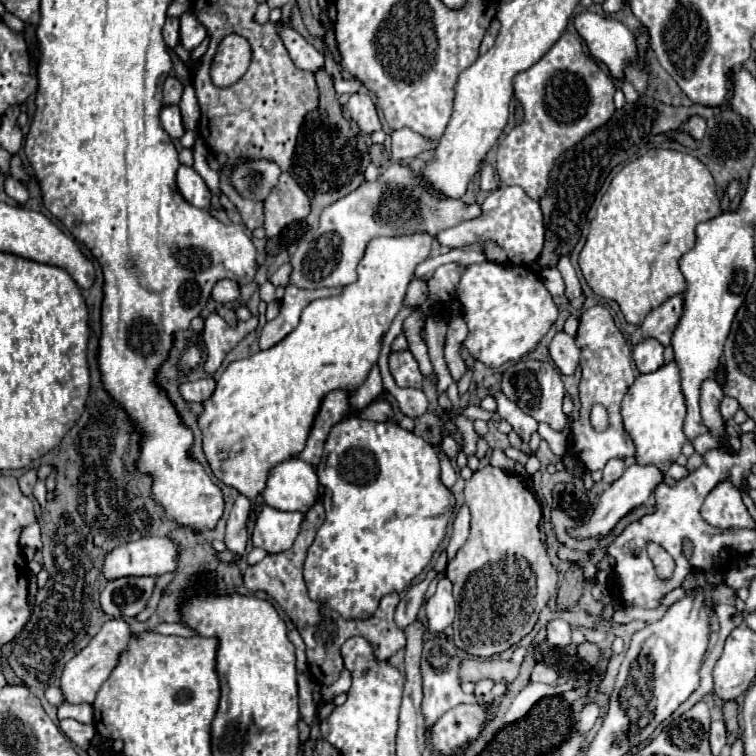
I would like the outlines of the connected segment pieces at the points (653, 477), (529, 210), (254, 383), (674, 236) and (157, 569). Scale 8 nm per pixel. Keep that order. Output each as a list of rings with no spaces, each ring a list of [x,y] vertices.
[[[632,464],[624,470],[624,474],[614,482],[610,484],[610,488],[602,494],[590,522],[586,522],[584,526],[580,528],[574,528],[570,530],[570,536],[578,536],[578,538],[586,538],[586,536],[596,536],[596,538],[604,538],[612,528],[614,524],[626,516],[632,508],[644,504],[648,500],[648,496],[654,492],[654,488],[664,480],[664,474],[660,468],[654,468],[652,464]]]
[[[500,184],[482,202],[482,214],[478,218],[462,222],[454,228],[448,228],[440,232],[436,238],[446,248],[476,250],[480,254],[484,254],[484,242],[494,242],[508,254],[512,264],[530,264],[532,260],[540,256],[544,246],[542,210],[540,210],[540,204],[534,198],[530,198],[522,188]]]
[[[412,234],[412,236],[400,236],[400,238],[384,238],[384,236],[382,236],[382,238],[374,238],[374,240],[368,244],[368,248],[366,248],[366,254],[364,254],[364,258],[362,258],[362,262],[360,262],[360,274],[358,274],[358,280],[356,280],[354,284],[346,286],[346,288],[342,290],[342,294],[338,294],[338,296],[332,296],[332,298],[318,298],[318,300],[310,302],[310,304],[304,308],[304,312],[302,312],[302,318],[300,318],[298,328],[296,328],[292,334],[288,334],[282,342],[278,342],[276,346],[272,346],[270,350],[260,350],[260,352],[252,354],[252,356],[246,358],[246,360],[236,360],[236,362],[230,362],[230,364],[226,366],[226,370],[222,372],[222,376],[220,376],[218,382],[216,382],[214,394],[212,394],[208,400],[202,402],[202,408],[204,408],[204,410],[202,410],[202,414],[198,416],[198,428],[200,428],[200,432],[202,432],[202,450],[204,450],[204,454],[206,454],[206,460],[208,460],[210,468],[212,468],[212,472],[214,472],[226,486],[232,486],[232,488],[236,488],[240,494],[246,494],[251,501],[251,510],[256,507],[254,498],[256,498],[258,492],[264,488],[266,476],[270,474],[270,470],[272,470],[274,466],[278,466],[280,462],[292,458],[296,452],[300,452],[300,450],[304,448],[306,438],[308,438],[308,432],[310,432],[310,426],[312,426],[312,422],[314,422],[314,416],[316,416],[316,412],[318,412],[318,406],[320,406],[320,400],[324,398],[324,394],[330,392],[330,390],[334,390],[334,388],[356,390],[356,388],[364,382],[364,378],[368,376],[370,368],[376,364],[376,360],[378,360],[378,356],[380,356],[380,346],[382,346],[382,338],[384,338],[386,330],[390,328],[392,320],[396,318],[396,314],[398,314],[400,308],[402,308],[402,298],[404,298],[404,294],[406,294],[406,286],[408,286],[410,280],[414,278],[414,268],[430,256],[430,244],[432,244],[432,236],[428,236],[428,234]]]
[[[652,148],[618,172],[604,194],[596,218],[590,222],[586,244],[580,252],[578,264],[586,284],[594,294],[616,300],[626,322],[642,324],[646,314],[670,296],[686,290],[686,278],[678,268],[678,260],[694,248],[694,228],[720,214],[720,200],[716,196],[710,170],[694,156],[678,150]]]
[[[168,536],[140,538],[114,548],[106,556],[104,576],[108,580],[122,576],[162,576],[176,568],[178,544]]]

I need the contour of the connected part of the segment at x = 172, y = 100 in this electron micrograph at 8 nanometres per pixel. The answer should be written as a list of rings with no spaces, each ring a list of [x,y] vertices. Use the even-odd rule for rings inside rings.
[[[168,76],[164,80],[164,86],[162,86],[162,100],[164,104],[178,104],[180,96],[182,96],[182,84],[174,78],[174,76]]]

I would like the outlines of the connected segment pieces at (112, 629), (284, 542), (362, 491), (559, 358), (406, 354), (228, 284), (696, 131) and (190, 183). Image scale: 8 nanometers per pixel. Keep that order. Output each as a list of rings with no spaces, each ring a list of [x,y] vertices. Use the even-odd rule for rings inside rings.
[[[112,618],[112,620],[104,622],[102,630],[94,636],[94,640],[64,666],[64,672],[60,676],[60,688],[64,692],[66,702],[70,702],[70,704],[80,704],[80,702],[92,704],[96,700],[96,694],[98,694],[102,682],[118,666],[118,660],[120,660],[122,652],[126,652],[130,638],[132,638],[130,626],[122,618]]]
[[[262,506],[262,512],[252,532],[252,542],[256,548],[266,550],[268,554],[286,552],[292,548],[302,520],[302,512],[282,512],[270,506]]]
[[[356,416],[340,420],[330,428],[324,454],[318,478],[324,486],[326,520],[308,548],[304,580],[312,600],[326,602],[344,618],[368,618],[384,594],[402,592],[432,560],[456,500],[440,480],[438,452],[414,448],[412,432],[398,428],[396,422],[370,422]]]
[[[558,332],[554,336],[554,340],[550,342],[550,356],[552,356],[554,364],[560,368],[560,372],[570,376],[578,368],[580,348],[576,346],[572,336],[568,336],[566,332]]]
[[[410,350],[390,352],[388,366],[390,366],[390,374],[394,376],[394,380],[400,388],[422,390],[422,374],[420,374],[418,362],[416,362],[416,358],[412,356]]]
[[[218,280],[218,284],[214,284],[214,288],[212,288],[212,294],[210,294],[210,298],[214,300],[214,302],[222,302],[222,304],[230,304],[230,302],[234,302],[236,298],[238,298],[238,284],[236,282],[232,282],[232,280]]]
[[[690,116],[686,120],[686,132],[694,138],[694,140],[700,140],[704,136],[704,130],[706,130],[706,122],[698,116]]]
[[[180,164],[178,172],[176,172],[176,186],[178,186],[180,196],[188,204],[192,204],[196,208],[206,208],[210,204],[210,190],[192,166]]]

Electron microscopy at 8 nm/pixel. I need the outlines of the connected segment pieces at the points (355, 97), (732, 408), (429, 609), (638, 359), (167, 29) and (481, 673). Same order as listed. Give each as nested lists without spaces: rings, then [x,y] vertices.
[[[366,92],[352,94],[350,100],[348,100],[348,110],[350,110],[352,120],[358,122],[362,132],[370,134],[370,132],[376,132],[376,130],[382,128],[380,120],[378,120],[378,114],[376,114],[376,106]]]
[[[724,398],[722,400],[722,404],[720,404],[720,414],[722,414],[722,418],[724,418],[724,422],[728,422],[728,420],[732,420],[732,416],[736,414],[736,410],[738,410],[738,402],[734,400],[734,398]]]
[[[442,578],[438,582],[434,596],[426,604],[426,616],[428,616],[430,632],[442,632],[446,626],[450,626],[454,622],[456,604],[454,604],[454,596],[452,596],[452,584],[448,578]]]
[[[654,338],[642,340],[640,344],[636,344],[632,348],[632,352],[634,352],[636,368],[640,372],[654,372],[664,364],[664,356],[662,356],[664,346],[658,344],[658,340],[654,340]]]
[[[166,18],[166,24],[164,24],[164,30],[162,30],[162,36],[164,36],[164,42],[168,48],[174,48],[178,42],[180,42],[180,32],[178,32],[178,18]]]
[[[466,658],[460,664],[462,682],[478,682],[482,678],[492,678],[494,682],[514,682],[520,666],[510,660],[500,658]]]

